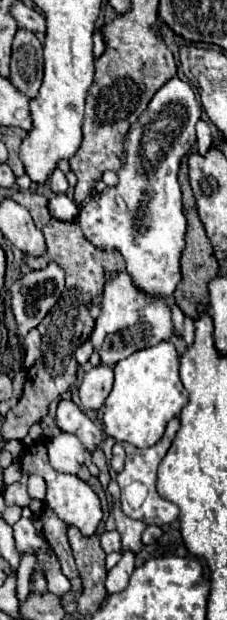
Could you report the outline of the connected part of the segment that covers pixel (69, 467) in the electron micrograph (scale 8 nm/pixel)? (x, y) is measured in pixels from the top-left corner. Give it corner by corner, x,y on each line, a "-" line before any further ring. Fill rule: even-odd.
59,432
57,436
47,438
47,450
49,450
51,466
57,472
77,474
77,470
85,462
85,448
75,434

